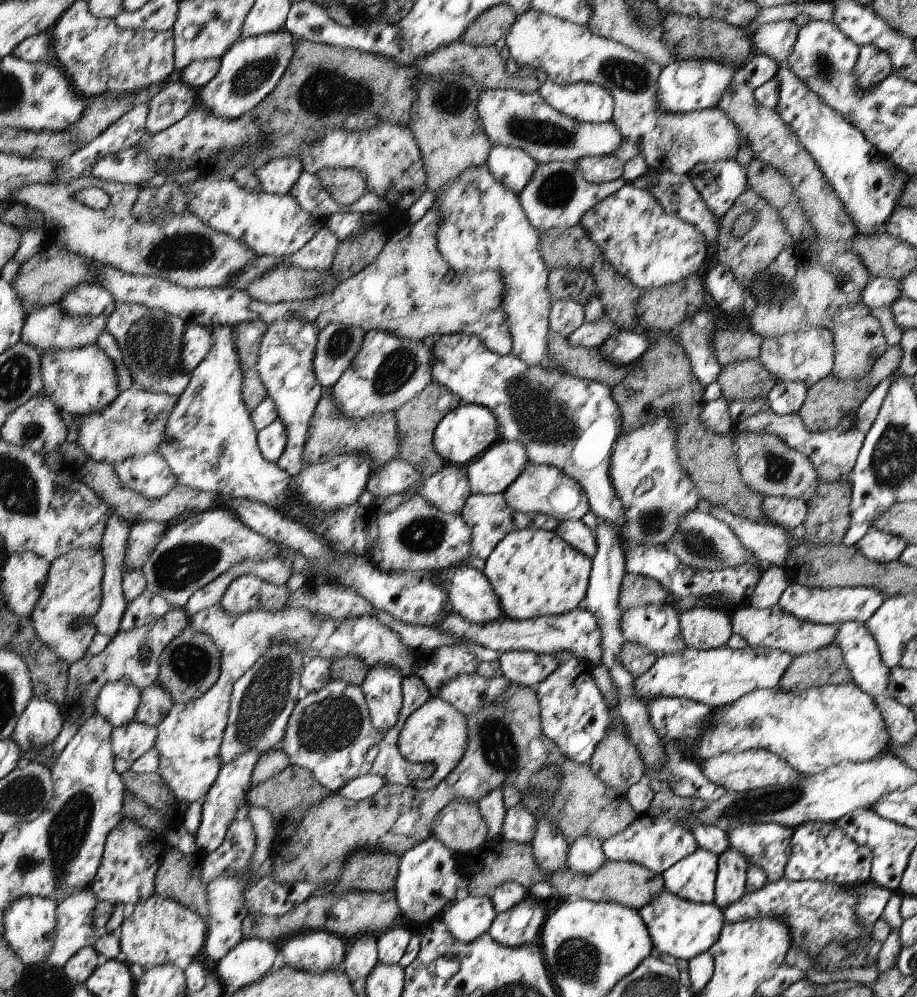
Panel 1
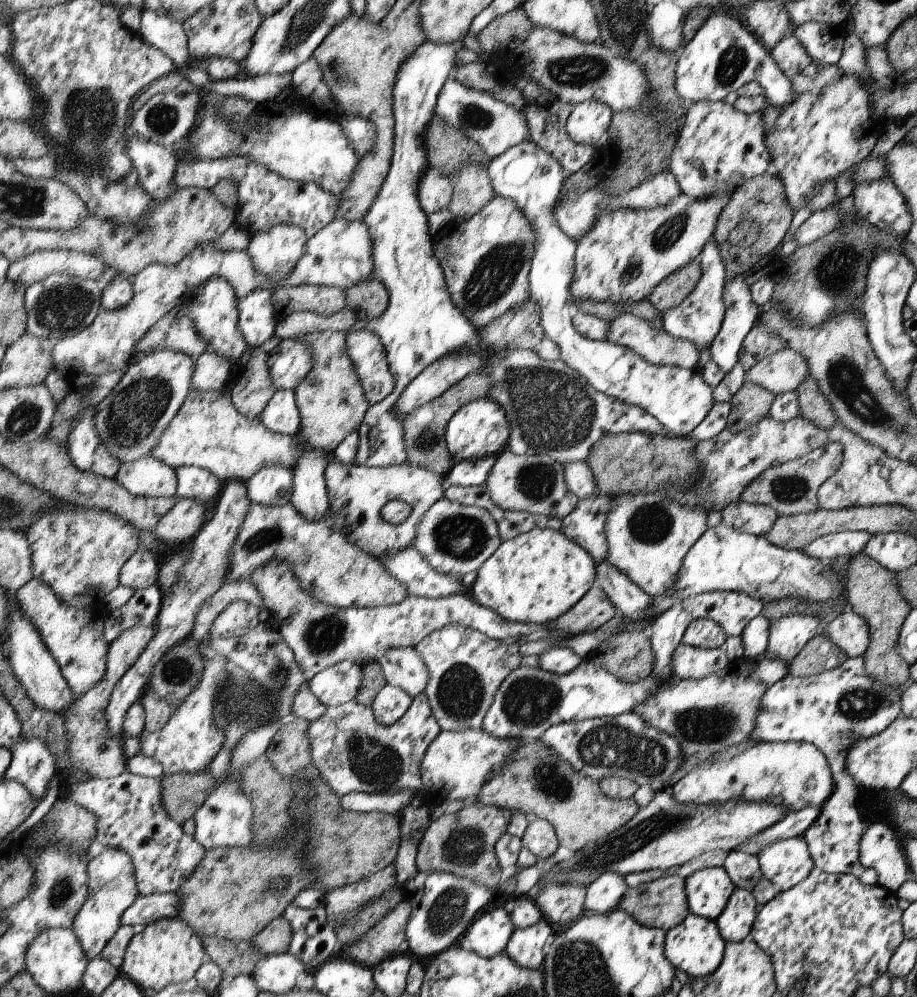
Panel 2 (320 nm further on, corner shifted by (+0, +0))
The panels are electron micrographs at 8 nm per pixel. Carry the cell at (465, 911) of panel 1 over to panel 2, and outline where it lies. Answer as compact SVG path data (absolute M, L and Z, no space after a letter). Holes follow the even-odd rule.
M504 908L483 912L465 932L470 950L492 958L505 952L514 932L512 916Z

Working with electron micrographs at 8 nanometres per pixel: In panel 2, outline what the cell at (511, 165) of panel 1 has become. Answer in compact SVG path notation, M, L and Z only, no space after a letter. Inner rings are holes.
M526 139L520 144L509 148L504 154L494 157L488 166L488 173L492 178L492 185L498 197L506 197L515 200L518 208L530 220L531 227L537 232L535 243L535 256L532 268L529 272L530 299L534 299L541 308L541 324L545 330L543 338L550 339L559 348L559 358L565 361L570 368L586 377L590 385L593 385L598 392L616 400L621 400L629 405L639 406L645 409L652 416L665 426L668 434L672 437L688 437L689 434L709 415L714 408L715 394L702 377L698 368L687 369L670 365L653 365L644 360L640 354L622 345L610 341L595 341L582 336L573 325L575 307L572 304L569 286L575 269L575 250L577 242L566 236L555 221L555 208L559 198L559 192L563 185L563 168L558 159L544 150L532 139Z

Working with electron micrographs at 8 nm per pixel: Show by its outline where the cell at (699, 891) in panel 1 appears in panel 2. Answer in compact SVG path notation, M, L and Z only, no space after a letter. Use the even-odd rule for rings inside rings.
M708 867L686 878L689 912L716 921L722 916L735 884L722 867Z

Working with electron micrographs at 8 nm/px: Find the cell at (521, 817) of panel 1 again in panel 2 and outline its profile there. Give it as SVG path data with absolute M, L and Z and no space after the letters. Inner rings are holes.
M530 817L521 841L522 846L528 848L539 860L552 856L560 844L554 825L546 819L534 817Z

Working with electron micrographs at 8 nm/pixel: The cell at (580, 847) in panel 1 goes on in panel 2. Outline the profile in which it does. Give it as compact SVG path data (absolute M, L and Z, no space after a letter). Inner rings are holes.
M605 872L586 889L586 911L605 915L619 908L621 900L629 890L629 885L621 873Z

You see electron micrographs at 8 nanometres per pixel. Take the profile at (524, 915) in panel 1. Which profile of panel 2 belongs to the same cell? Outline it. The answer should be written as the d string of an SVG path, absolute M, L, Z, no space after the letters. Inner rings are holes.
M545 918L525 929L514 929L513 936L505 947L505 954L516 964L529 969L540 969L544 962L544 946L552 930Z

